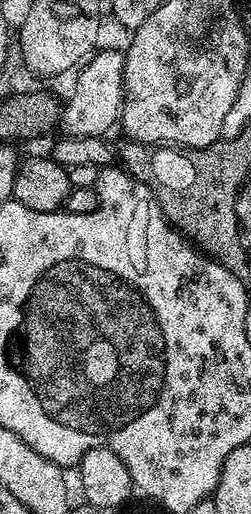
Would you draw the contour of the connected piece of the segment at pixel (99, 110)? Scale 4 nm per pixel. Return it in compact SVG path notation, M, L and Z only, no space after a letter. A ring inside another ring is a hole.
M103 50L90 55L78 67L71 86L71 95L61 106L61 130L67 136L104 137L106 130L116 129L123 112L123 55L124 51Z

